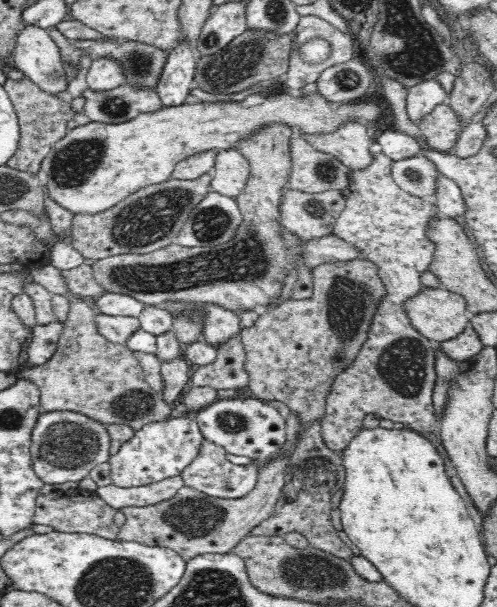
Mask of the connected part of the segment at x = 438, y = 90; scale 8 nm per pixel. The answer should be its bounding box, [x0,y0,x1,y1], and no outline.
[407,78,448,124]

